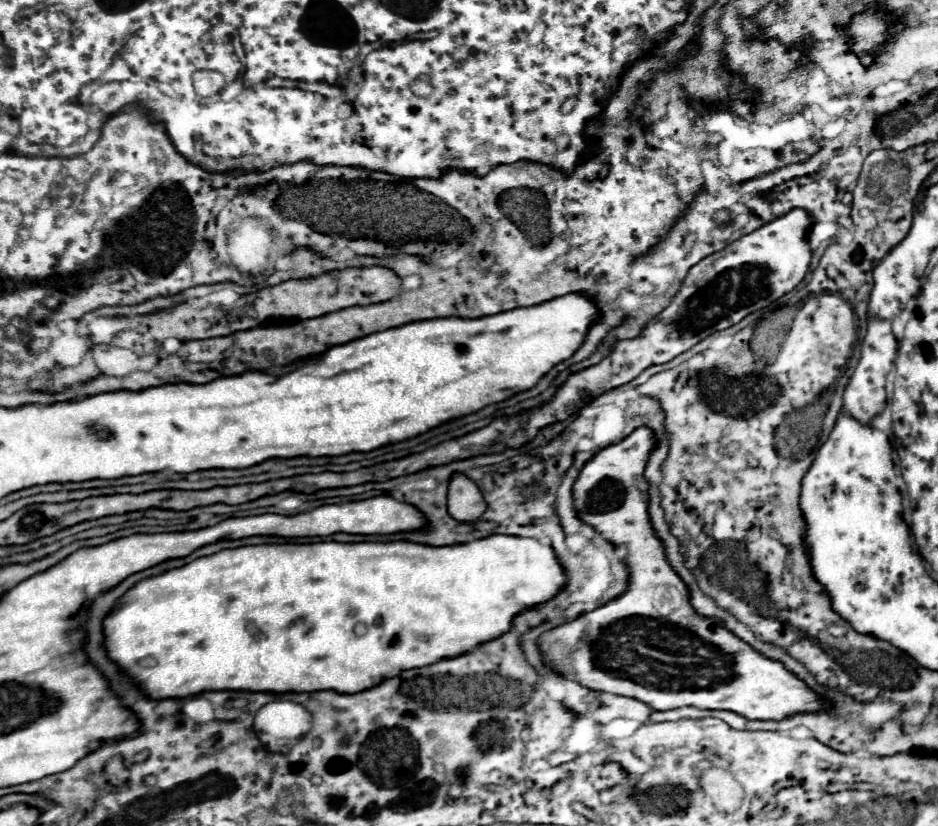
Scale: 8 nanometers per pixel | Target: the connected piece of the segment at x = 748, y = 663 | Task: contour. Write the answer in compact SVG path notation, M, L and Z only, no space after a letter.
M640 426L618 444L606 446L588 462L576 484L574 484L574 506L578 516L592 524L604 538L614 544L626 544L628 556L626 566L630 572L630 584L626 594L596 608L594 612L582 614L574 622L562 624L540 638L542 656L554 672L564 678L576 680L586 688L630 696L646 702L654 710L674 710L680 706L696 706L700 710L730 710L750 720L784 720L788 716L806 712L830 712L834 702L822 698L804 680L796 678L782 662L764 658L758 650L752 650L748 642L736 638L720 618L704 618L692 610L686 582L670 566L664 544L656 536L648 516L648 490L650 484L644 478L646 462L652 450L658 446L652 428Z

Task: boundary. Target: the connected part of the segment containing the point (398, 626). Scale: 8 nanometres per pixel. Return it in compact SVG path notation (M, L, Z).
M492 534L482 540L456 546L424 546L412 542L314 542L314 544L262 544L262 546L242 546L236 550L222 550L212 556L198 558L182 568L168 570L160 576L146 578L130 588L104 618L104 644L108 656L116 660L150 698L188 698L208 690L248 690L248 692L316 692L316 690L336 690L340 694L356 694L360 690L370 690L376 682L384 678L394 678L400 670L412 670L440 662L440 658L456 658L480 642L490 642L512 628L512 618L524 610L536 608L552 600L566 584L568 574L550 544L536 538L524 536L504 536Z

